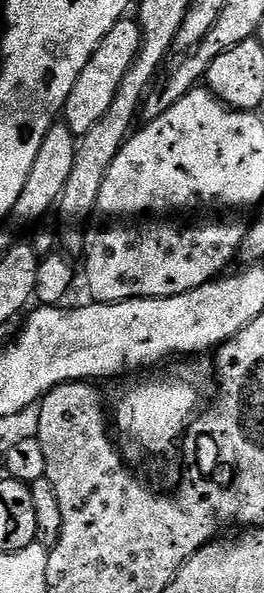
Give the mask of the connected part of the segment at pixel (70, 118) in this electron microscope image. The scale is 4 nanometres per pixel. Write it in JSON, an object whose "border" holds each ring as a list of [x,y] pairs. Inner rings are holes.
{"border":[[[126,17],[119,20],[111,29],[111,33],[103,37],[91,61],[83,65],[83,73],[79,73],[75,89],[71,89],[63,112],[63,122],[71,129],[73,135],[78,137],[85,135],[87,129],[91,129],[91,125],[95,125],[95,121],[99,121],[99,117],[103,117],[103,113],[111,109],[111,101],[115,101],[115,93],[119,93],[119,84],[123,82],[123,73],[131,69],[133,58],[141,48],[140,26],[134,20],[132,23],[131,19]]]}

